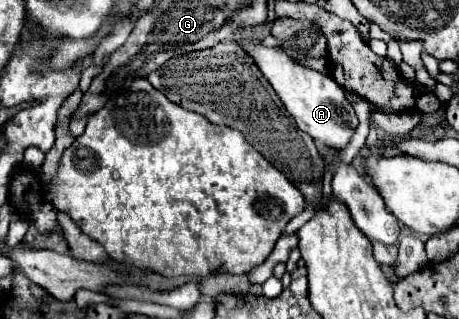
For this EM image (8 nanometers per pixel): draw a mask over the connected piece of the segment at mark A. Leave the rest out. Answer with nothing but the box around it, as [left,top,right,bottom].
[244,42,354,148]

